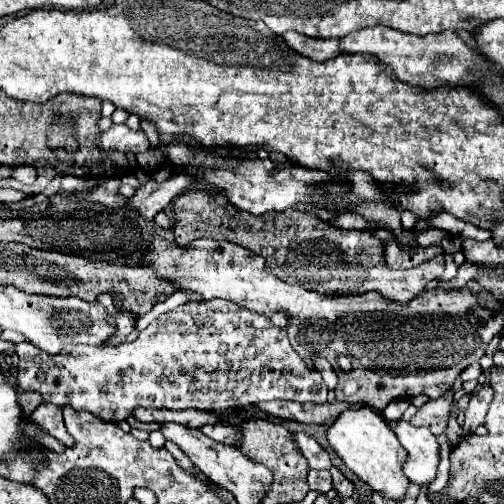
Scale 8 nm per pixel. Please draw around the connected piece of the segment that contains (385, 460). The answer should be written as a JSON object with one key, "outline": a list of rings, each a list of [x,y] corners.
{"outline":[[[372,408],[362,410],[346,410],[338,416],[338,420],[328,428],[328,442],[334,448],[334,452],[344,460],[344,464],[360,478],[364,480],[372,490],[380,492],[386,500],[404,500],[406,488],[410,480],[402,472],[402,464],[408,456],[408,452],[398,442],[396,434],[388,428],[388,424],[382,420],[380,414],[376,414]]]}

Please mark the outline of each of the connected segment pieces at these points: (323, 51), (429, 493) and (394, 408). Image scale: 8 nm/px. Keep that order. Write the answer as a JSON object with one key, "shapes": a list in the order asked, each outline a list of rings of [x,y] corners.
{"shapes":[[[[286,32],[284,40],[288,46],[292,46],[292,50],[296,50],[298,54],[304,54],[306,58],[312,60],[330,60],[340,56],[340,38],[332,38],[332,40],[320,40],[320,38],[310,38],[298,32]]],[[[440,459],[438,472],[432,484],[426,490],[426,498],[432,502],[432,496],[438,494],[446,485],[449,479],[450,459]]],[[[392,400],[386,408],[384,408],[384,416],[388,418],[388,420],[400,420],[402,418],[402,414],[404,414],[404,410],[410,406],[410,402],[408,400]]]]}

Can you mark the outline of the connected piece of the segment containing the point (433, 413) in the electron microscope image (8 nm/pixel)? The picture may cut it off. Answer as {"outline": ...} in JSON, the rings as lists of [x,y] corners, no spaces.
{"outline":[[[448,390],[448,394],[444,394],[444,398],[436,398],[436,400],[424,404],[416,412],[416,416],[410,424],[426,426],[434,436],[444,434],[444,430],[448,426],[448,418],[450,418],[450,402],[452,402],[452,390]]]}

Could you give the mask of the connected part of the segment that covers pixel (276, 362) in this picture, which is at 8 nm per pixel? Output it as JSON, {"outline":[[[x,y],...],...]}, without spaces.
{"outline":[[[220,298],[216,300],[202,300],[202,302],[188,302],[184,306],[178,306],[172,312],[160,314],[146,330],[142,330],[138,334],[138,338],[130,344],[120,344],[120,346],[78,346],[76,350],[64,350],[64,354],[48,354],[36,346],[32,346],[30,342],[22,342],[16,344],[16,354],[20,358],[18,362],[18,386],[22,386],[24,390],[34,390],[40,392],[44,402],[56,402],[56,406],[64,408],[66,404],[70,404],[76,410],[88,410],[94,416],[98,416],[104,422],[122,422],[126,420],[134,408],[138,406],[146,406],[146,408],[172,408],[172,410],[180,410],[180,408],[200,408],[200,410],[228,410],[228,408],[240,408],[240,406],[248,406],[248,404],[258,404],[264,400],[296,400],[296,402],[322,402],[327,401],[328,388],[320,376],[320,372],[316,370],[308,370],[306,364],[302,362],[300,356],[296,356],[296,352],[292,350],[287,336],[287,316],[284,312],[274,312],[270,316],[266,314],[250,314],[248,310],[240,310],[240,306],[232,306],[232,302],[224,302]]]}

